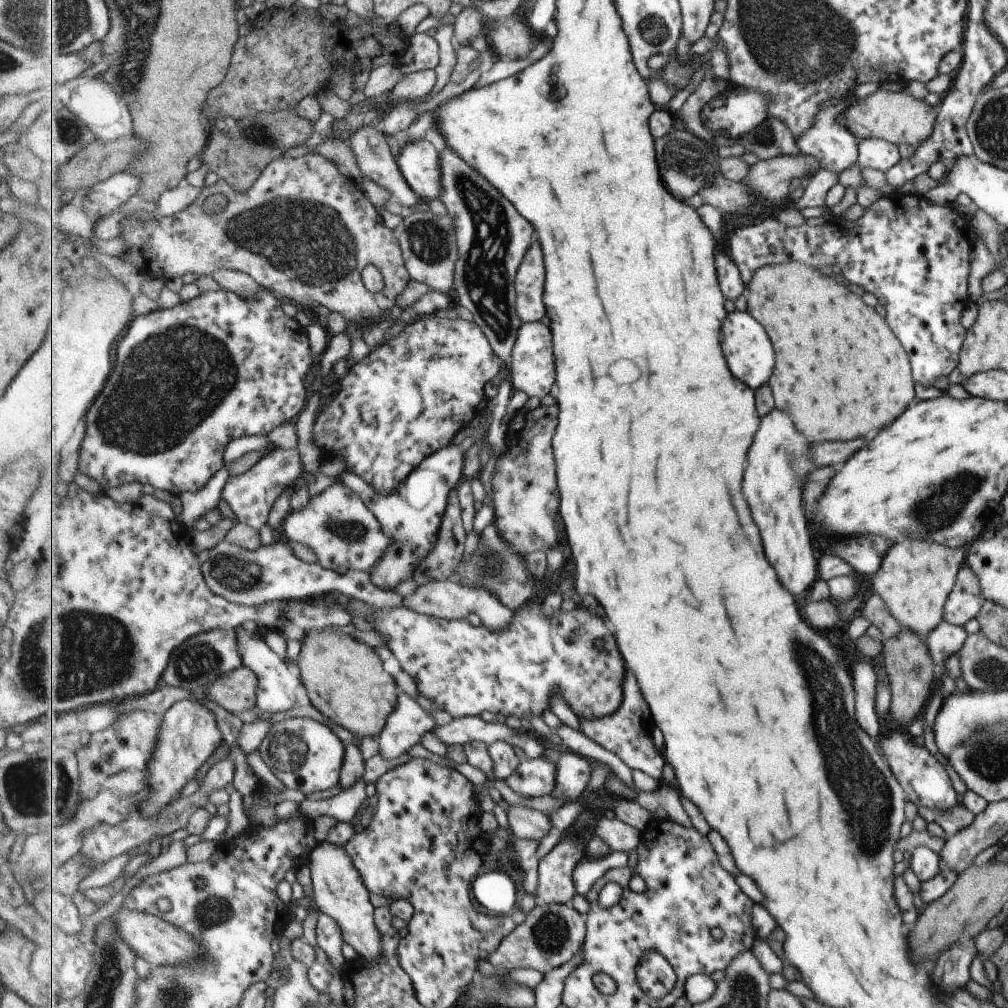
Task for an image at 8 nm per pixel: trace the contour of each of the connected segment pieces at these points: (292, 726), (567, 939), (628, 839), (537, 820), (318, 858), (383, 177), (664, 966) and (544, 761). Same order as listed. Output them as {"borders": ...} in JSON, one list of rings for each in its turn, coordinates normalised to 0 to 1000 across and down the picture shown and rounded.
{"borders":[[[[291,711],[274,716],[266,725],[257,745],[261,756],[283,781],[304,789],[337,778],[344,740],[326,720],[304,711]]],[[[538,895],[523,908],[519,917],[499,932],[497,938],[486,948],[486,953],[497,963],[531,959],[544,965],[566,954],[579,939],[582,927],[581,909],[574,907],[566,897]]],[[[599,809],[592,813],[589,825],[600,832],[608,844],[630,844],[638,835],[638,824],[616,815],[612,812],[601,812]]],[[[519,801],[506,802],[506,806],[501,804],[506,823],[515,832],[535,834],[549,823],[549,815],[541,807]]],[[[323,833],[316,835],[308,845],[305,859],[309,865],[312,897],[315,905],[331,911],[336,916],[344,937],[352,940],[356,950],[371,956],[380,948],[378,927],[372,919],[372,909],[370,909],[373,901],[368,895],[366,889],[368,885],[362,877],[361,870],[358,869],[343,839],[335,839]]],[[[358,126],[346,140],[360,176],[387,188],[400,205],[407,207],[414,197],[418,199],[400,175],[394,157],[388,153],[386,141],[376,126]]],[[[646,943],[631,962],[636,980],[648,990],[660,990],[671,977],[673,968],[667,956],[656,946]]],[[[545,751],[522,753],[504,772],[508,785],[520,791],[547,789],[553,780],[553,759]]]]}

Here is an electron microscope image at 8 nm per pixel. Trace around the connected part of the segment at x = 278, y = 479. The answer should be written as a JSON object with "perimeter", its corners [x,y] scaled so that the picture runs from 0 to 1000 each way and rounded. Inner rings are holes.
{"perimeter":[[[269,443],[248,467],[240,471],[231,471],[226,476],[220,492],[237,518],[246,520],[256,526],[266,520],[267,510],[269,510],[275,494],[287,482],[291,484],[295,477],[299,476],[302,468],[299,450],[294,444]]]}

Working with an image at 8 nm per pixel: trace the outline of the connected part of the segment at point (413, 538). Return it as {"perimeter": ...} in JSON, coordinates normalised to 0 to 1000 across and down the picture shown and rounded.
{"perimeter":[[[453,439],[438,444],[432,450],[425,452],[425,454],[405,472],[403,478],[397,480],[387,491],[382,491],[372,486],[370,481],[361,477],[358,472],[351,468],[340,466],[336,470],[335,476],[341,478],[350,488],[353,488],[362,497],[362,500],[376,513],[382,530],[385,530],[386,533],[389,533],[390,537],[393,537],[389,540],[388,546],[384,548],[381,555],[378,555],[377,559],[374,559],[373,563],[370,563],[369,566],[366,567],[368,575],[376,583],[387,585],[388,583],[392,583],[392,581],[396,581],[396,579],[402,577],[402,575],[411,574],[415,561],[417,561],[432,544],[438,523],[440,510],[444,506],[445,491],[449,485],[453,484],[455,480],[461,476],[460,458],[461,449],[456,446]]]}

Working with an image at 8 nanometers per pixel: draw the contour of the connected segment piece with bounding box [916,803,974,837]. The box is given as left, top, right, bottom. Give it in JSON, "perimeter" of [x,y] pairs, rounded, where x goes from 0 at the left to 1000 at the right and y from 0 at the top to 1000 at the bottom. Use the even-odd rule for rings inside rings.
{"perimeter":[[[953,797],[939,804],[909,800],[909,809],[916,812],[919,816],[931,817],[939,830],[947,827],[951,822],[957,821],[966,811]]]}

